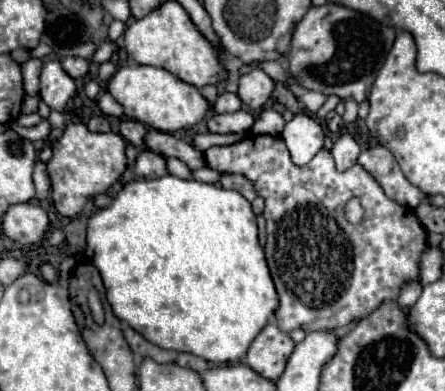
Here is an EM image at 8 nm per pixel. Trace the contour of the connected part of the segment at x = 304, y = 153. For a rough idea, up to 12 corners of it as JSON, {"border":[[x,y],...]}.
{"border":[[294,114],[280,136],[294,164],[306,164],[324,146],[320,122]]}

